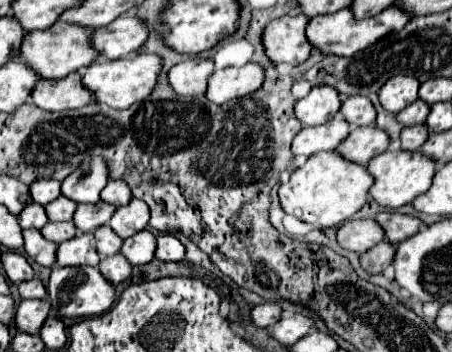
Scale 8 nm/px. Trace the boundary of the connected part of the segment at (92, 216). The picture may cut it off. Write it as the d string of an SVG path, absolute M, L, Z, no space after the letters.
M99 201L99 203L81 203L73 215L73 223L79 231L83 233L89 233L93 231L95 227L99 225L105 225L109 223L111 215L115 213L117 207L113 207L111 203L105 203L105 201Z

